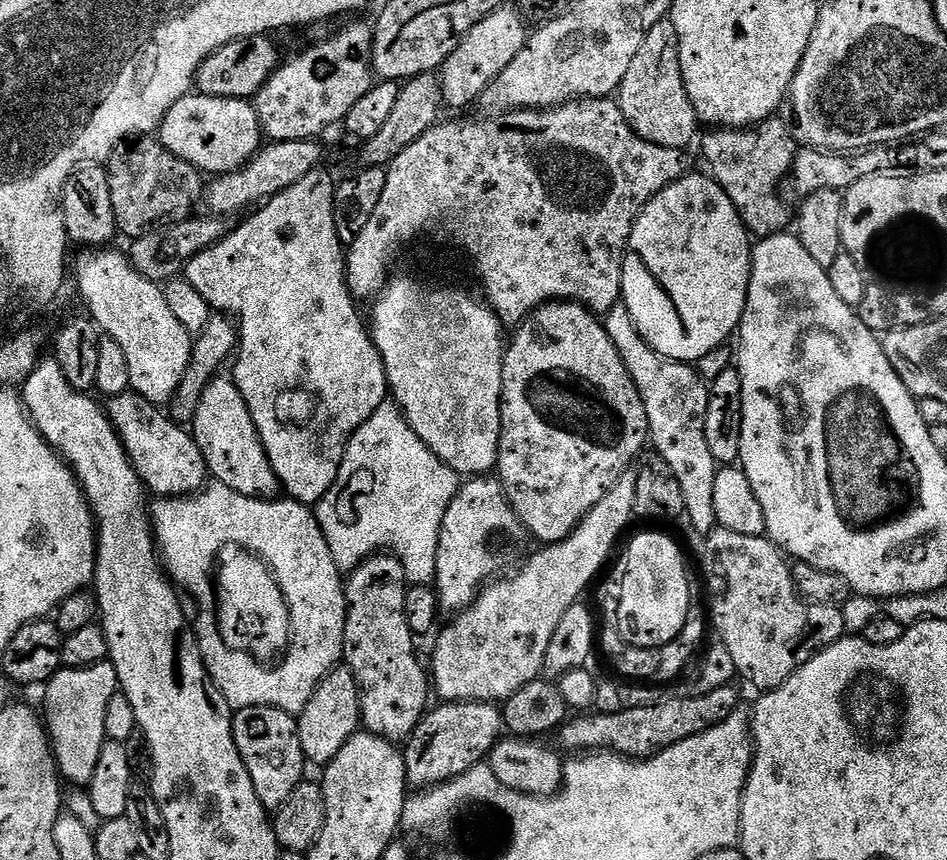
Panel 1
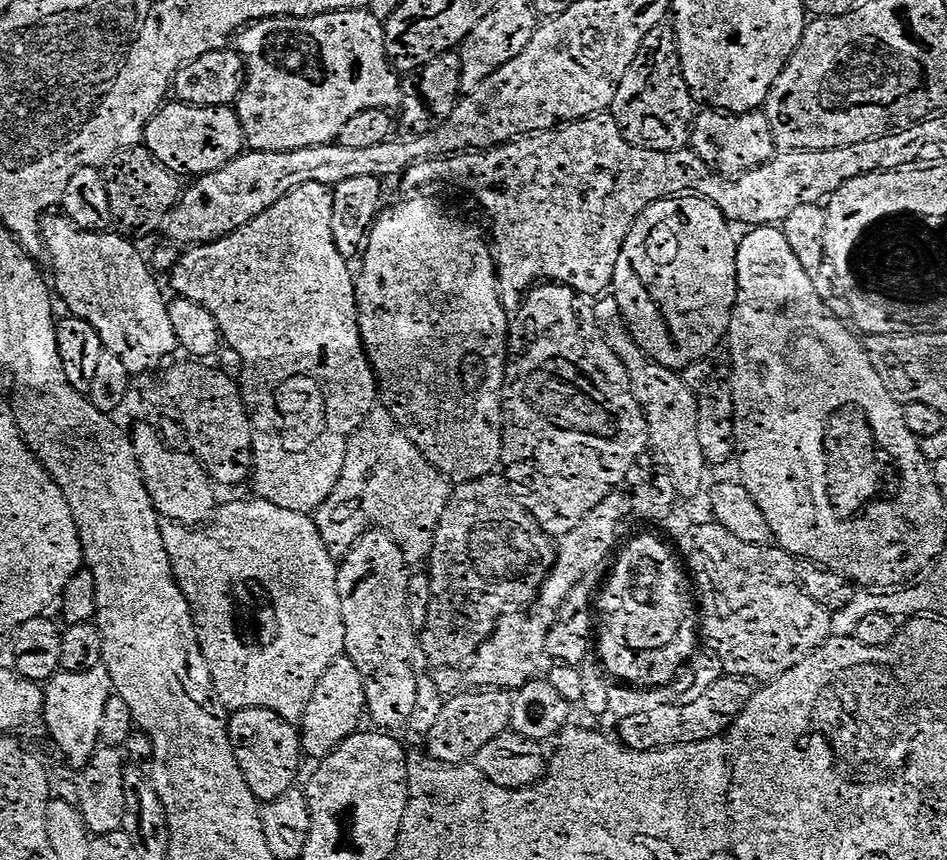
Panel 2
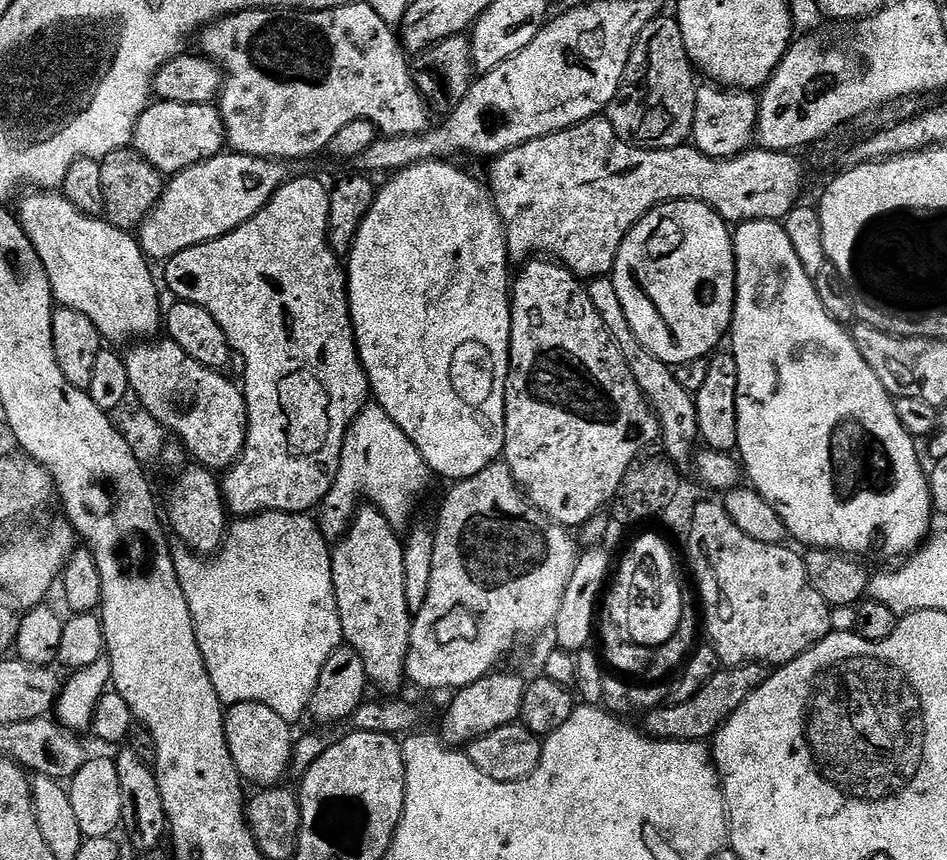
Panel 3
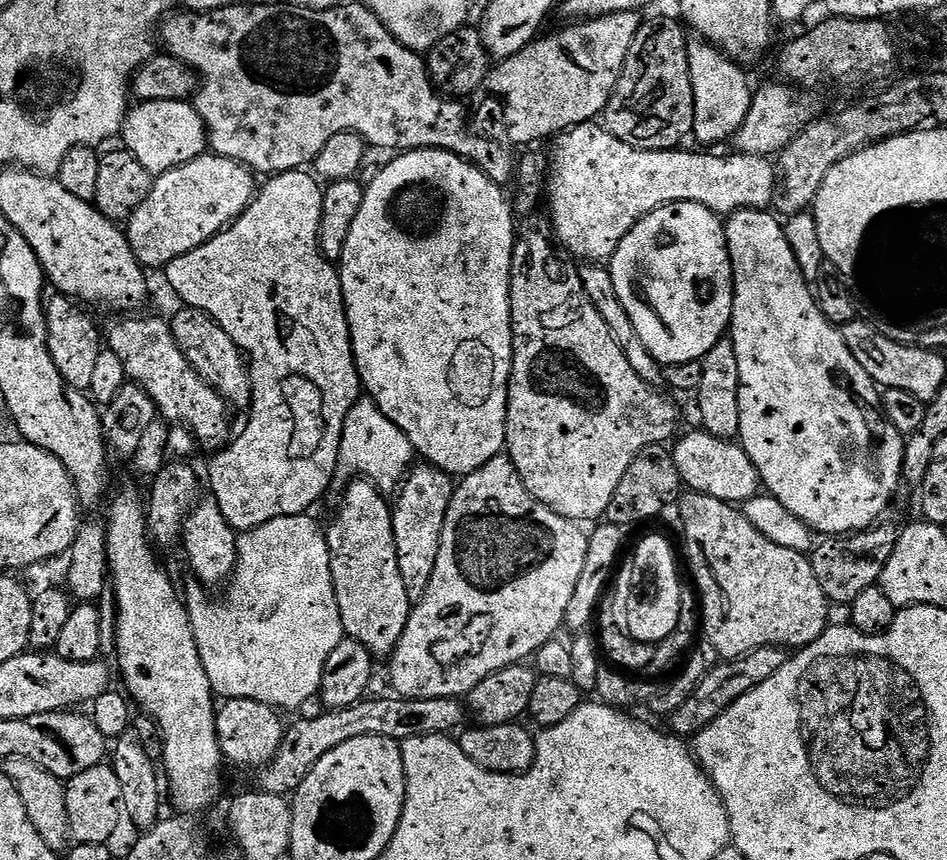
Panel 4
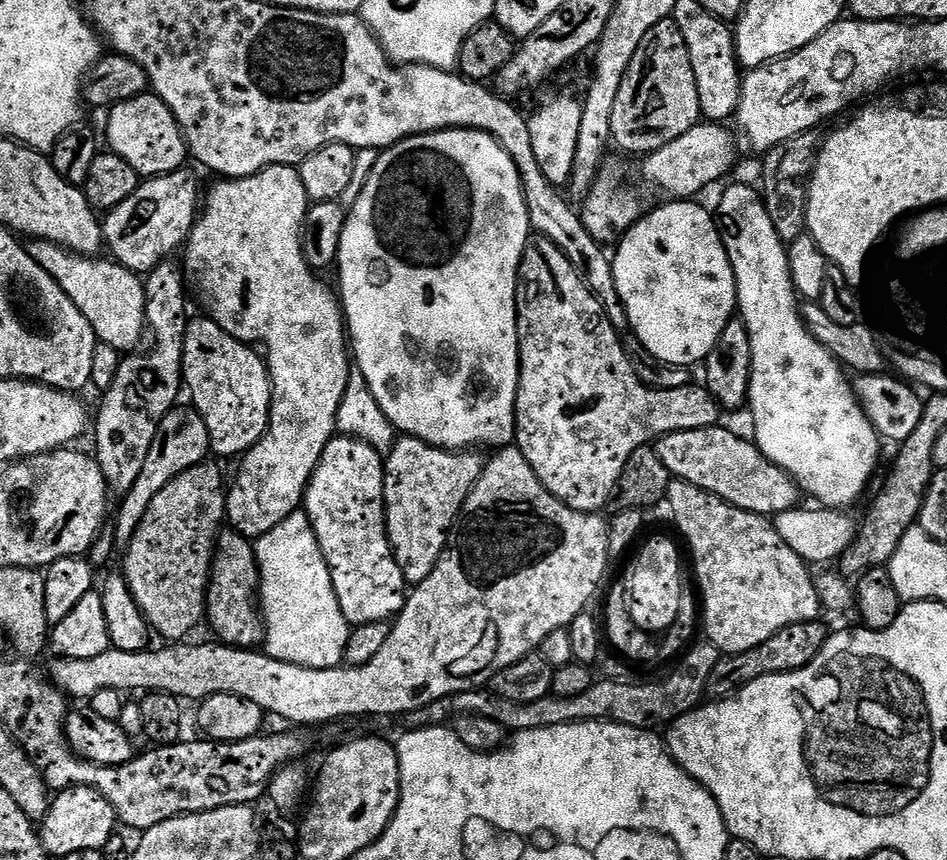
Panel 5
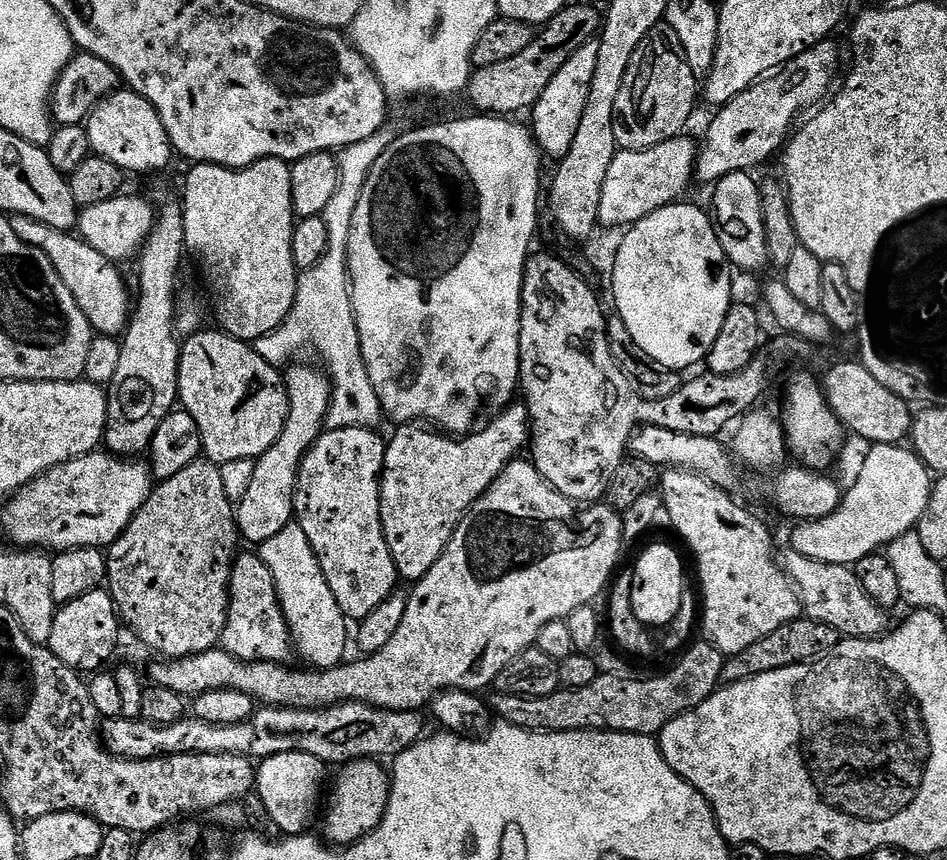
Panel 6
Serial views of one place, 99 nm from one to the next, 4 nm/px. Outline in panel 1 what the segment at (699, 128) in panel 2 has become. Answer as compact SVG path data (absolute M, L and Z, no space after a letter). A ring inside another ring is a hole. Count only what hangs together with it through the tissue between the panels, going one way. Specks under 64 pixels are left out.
M773 118L764 120L751 128L737 128L735 130L708 130L708 132L699 141L700 148L704 151L704 160L708 163L707 171L712 179L722 186L722 190L734 202L738 214L742 218L744 227L748 229L753 237L763 238L774 236L785 231L789 227L790 212L788 208L780 201L780 196L776 191L780 188L780 180L787 181L792 171L792 163L796 160L798 145L793 129L790 127L787 119Z

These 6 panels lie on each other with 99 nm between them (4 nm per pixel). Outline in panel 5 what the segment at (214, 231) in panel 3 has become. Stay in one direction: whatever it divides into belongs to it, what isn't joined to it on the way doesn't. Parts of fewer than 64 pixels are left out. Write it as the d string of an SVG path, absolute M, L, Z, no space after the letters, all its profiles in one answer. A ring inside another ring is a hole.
M188 171L145 179L126 202L103 217L104 241L113 252L115 263L134 273L147 274L165 263L171 252L179 253L185 247L202 208L200 184L195 174Z

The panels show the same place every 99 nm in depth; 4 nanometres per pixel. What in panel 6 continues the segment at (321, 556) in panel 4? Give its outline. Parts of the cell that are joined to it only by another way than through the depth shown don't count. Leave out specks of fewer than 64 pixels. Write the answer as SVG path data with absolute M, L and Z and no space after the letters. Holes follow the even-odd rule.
M295 522L287 524L282 530L278 530L278 534L274 534L274 538L259 545L258 555L274 578L274 586L280 599L280 609L284 611L284 621L288 624L290 640L295 651L297 648L312 663L309 665L317 669L336 667L345 659L344 651L350 648L350 624L322 574L318 558L310 546L310 538L306 538L306 530L302 530L302 526Z

